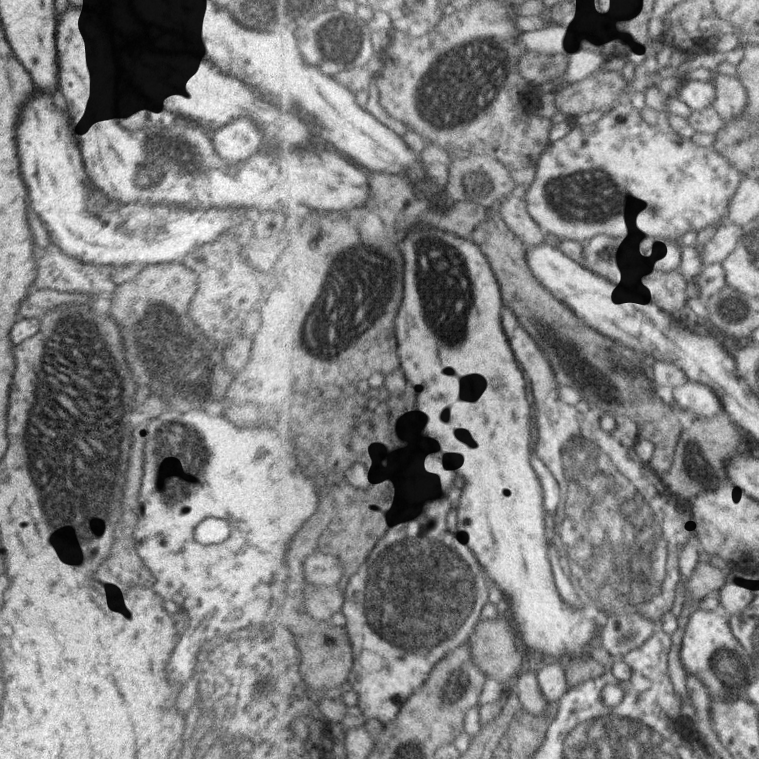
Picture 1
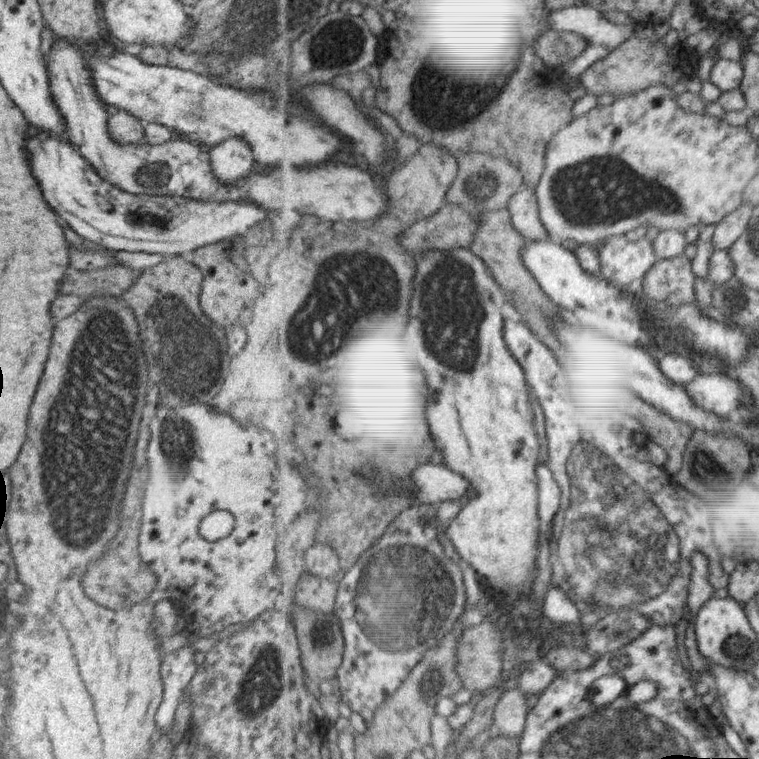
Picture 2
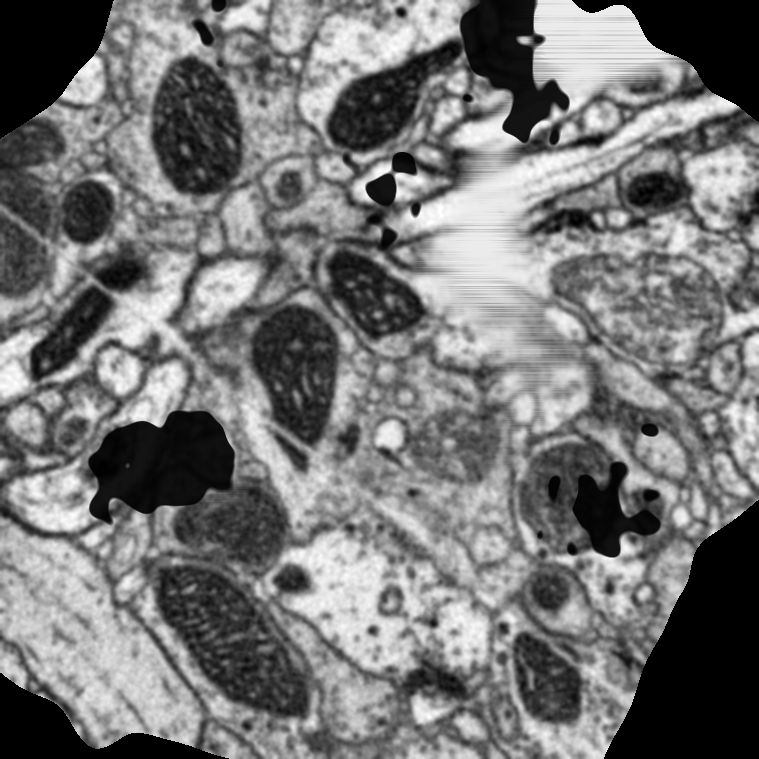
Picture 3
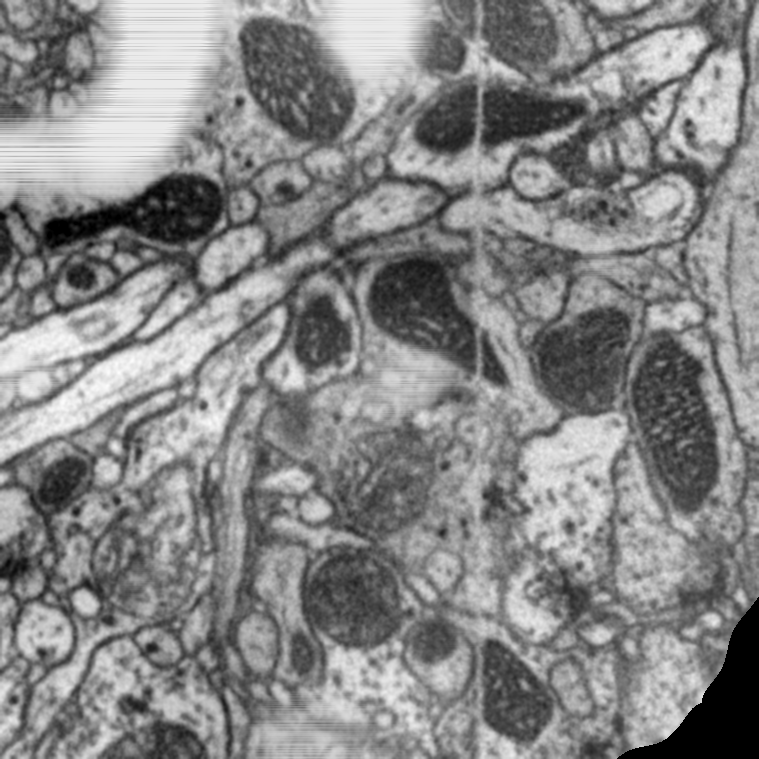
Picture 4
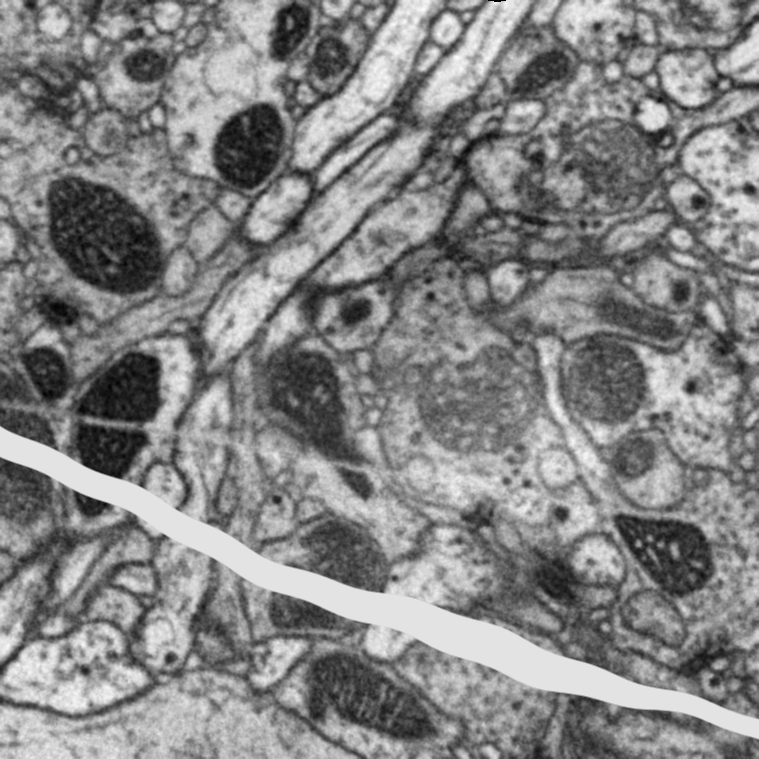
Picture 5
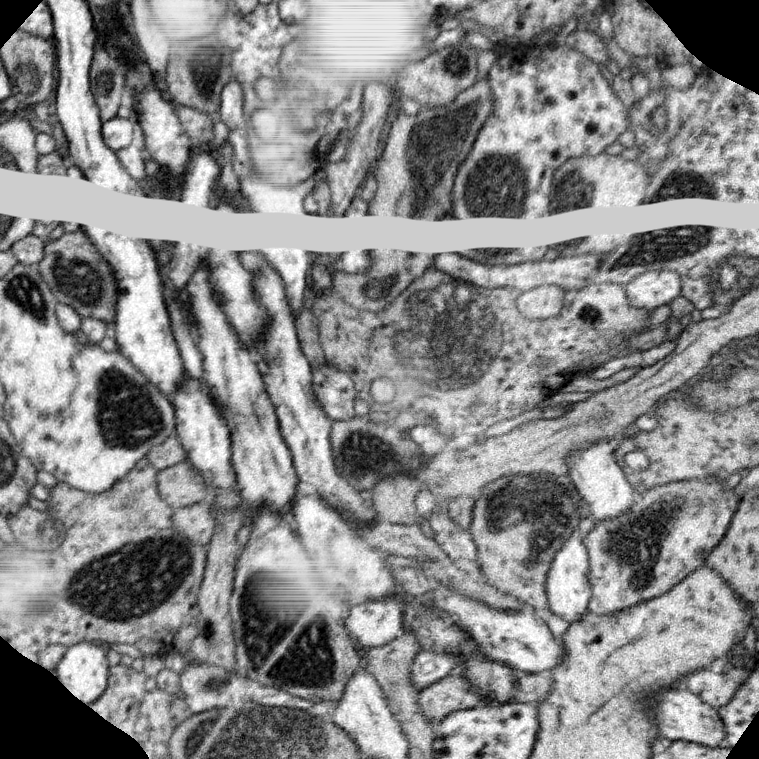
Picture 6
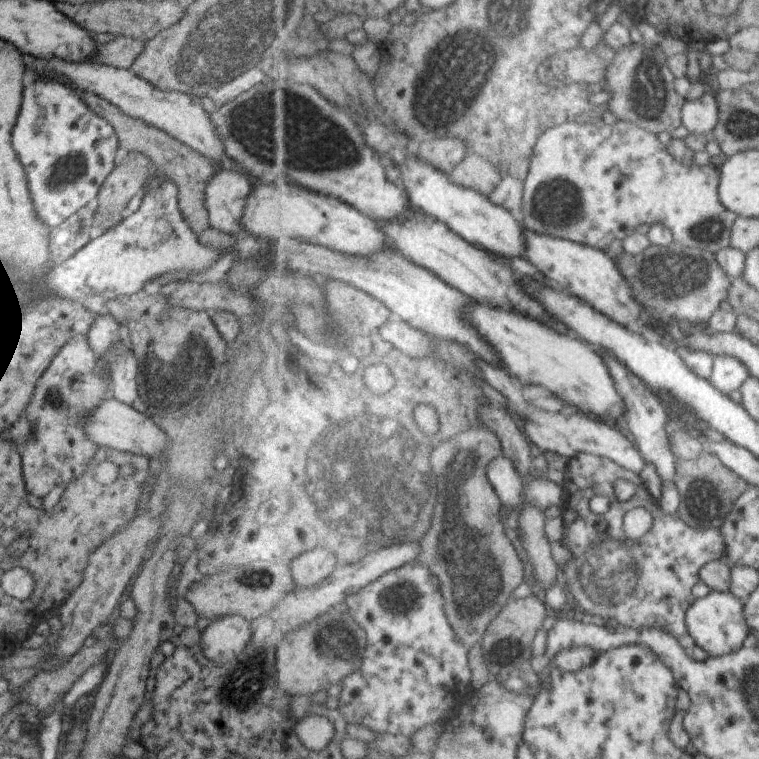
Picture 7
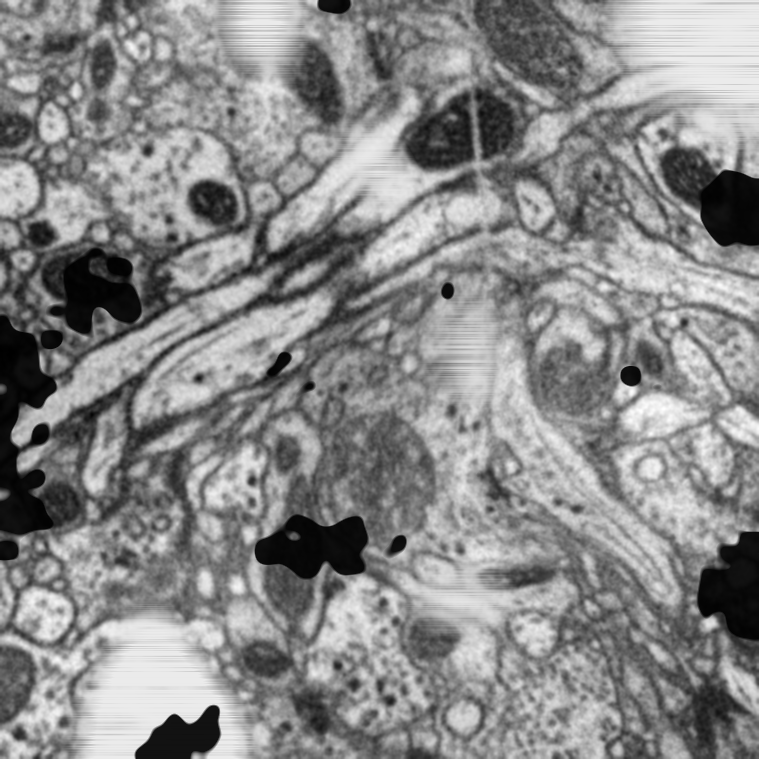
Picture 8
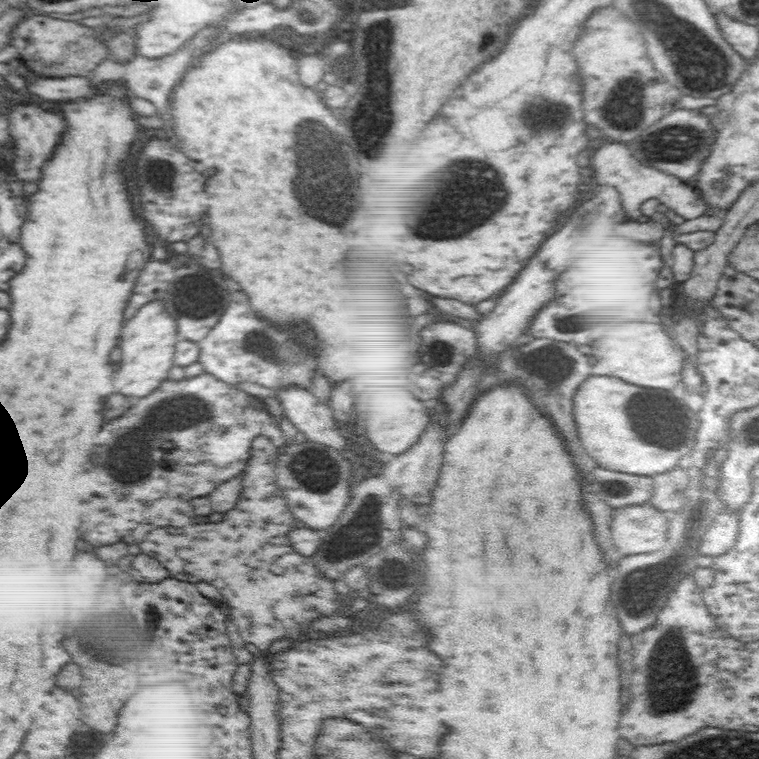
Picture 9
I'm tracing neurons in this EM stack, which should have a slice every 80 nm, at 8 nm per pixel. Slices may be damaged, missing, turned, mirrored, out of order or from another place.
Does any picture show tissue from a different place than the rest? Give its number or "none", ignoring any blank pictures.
9

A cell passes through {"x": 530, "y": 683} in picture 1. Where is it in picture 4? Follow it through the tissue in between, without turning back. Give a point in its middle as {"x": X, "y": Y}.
{"x": 237, "y": 720}

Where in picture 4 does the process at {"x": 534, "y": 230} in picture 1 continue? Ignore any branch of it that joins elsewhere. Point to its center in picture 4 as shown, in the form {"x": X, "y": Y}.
{"x": 241, "y": 204}

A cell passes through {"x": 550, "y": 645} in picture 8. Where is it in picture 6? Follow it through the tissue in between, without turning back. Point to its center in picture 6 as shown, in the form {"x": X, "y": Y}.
{"x": 649, "y": 291}

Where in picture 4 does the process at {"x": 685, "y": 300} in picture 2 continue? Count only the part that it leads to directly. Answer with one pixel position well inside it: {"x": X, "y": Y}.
{"x": 77, "y": 280}

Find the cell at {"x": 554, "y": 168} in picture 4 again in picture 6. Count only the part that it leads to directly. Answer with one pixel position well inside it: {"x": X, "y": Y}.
{"x": 372, "y": 623}

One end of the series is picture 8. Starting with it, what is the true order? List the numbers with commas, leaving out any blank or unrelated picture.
8, 7, 6, 5, 4, 3, 2, 1

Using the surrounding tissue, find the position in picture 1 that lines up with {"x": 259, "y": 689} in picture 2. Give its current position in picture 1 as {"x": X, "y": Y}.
{"x": 251, "y": 696}

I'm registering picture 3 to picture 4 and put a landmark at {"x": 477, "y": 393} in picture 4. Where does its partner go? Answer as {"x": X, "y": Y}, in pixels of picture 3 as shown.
{"x": 329, "y": 465}

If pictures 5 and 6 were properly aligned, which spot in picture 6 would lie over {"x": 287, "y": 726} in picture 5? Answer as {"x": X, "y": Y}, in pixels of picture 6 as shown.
{"x": 631, "y": 625}

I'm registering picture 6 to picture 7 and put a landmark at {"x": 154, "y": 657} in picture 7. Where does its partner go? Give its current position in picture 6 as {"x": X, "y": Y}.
{"x": 725, "y": 308}

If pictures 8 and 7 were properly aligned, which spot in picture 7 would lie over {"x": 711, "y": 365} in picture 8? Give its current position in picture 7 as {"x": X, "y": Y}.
{"x": 50, "y": 371}

